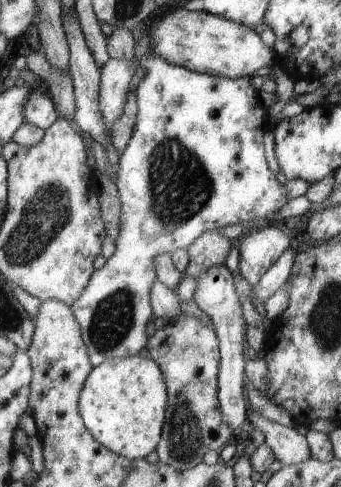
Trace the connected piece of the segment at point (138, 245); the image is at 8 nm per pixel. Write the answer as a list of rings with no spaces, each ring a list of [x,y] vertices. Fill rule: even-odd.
[[[149,48],[138,64],[145,70],[144,77],[135,90],[137,95],[137,122],[133,132],[133,136],[125,148],[125,152],[119,156],[118,168],[116,170],[116,178],[114,179],[119,199],[121,202],[120,230],[115,240],[116,250],[110,258],[106,259],[104,266],[95,270],[93,276],[90,277],[89,284],[86,285],[84,292],[78,297],[78,300],[71,304],[72,314],[78,321],[81,328],[82,338],[86,345],[90,362],[97,367],[101,362],[110,359],[125,359],[128,356],[138,355],[138,352],[146,346],[146,326],[148,320],[152,316],[150,308],[150,297],[152,296],[152,288],[156,281],[157,266],[155,258],[162,253],[176,252],[178,249],[188,249],[202,233],[213,231],[215,228],[221,229],[228,225],[238,223],[253,223],[260,221],[259,228],[272,224],[273,216],[290,200],[306,194],[306,190],[310,188],[312,183],[304,179],[287,179],[286,184],[276,182],[275,172],[272,172],[264,160],[264,144],[262,144],[262,136],[267,134],[266,126],[266,110],[262,100],[258,106],[258,92],[252,86],[250,77],[240,77],[237,79],[229,79],[226,77],[218,77],[204,73],[189,71],[185,67],[169,63],[165,58],[156,54],[152,48]]]

